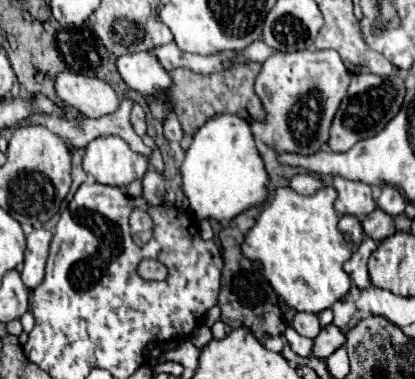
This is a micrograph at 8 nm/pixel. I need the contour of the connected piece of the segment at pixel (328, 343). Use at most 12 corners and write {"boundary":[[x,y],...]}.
{"boundary":[[329,324],[315,338],[313,356],[325,360],[345,346],[345,334]]}

